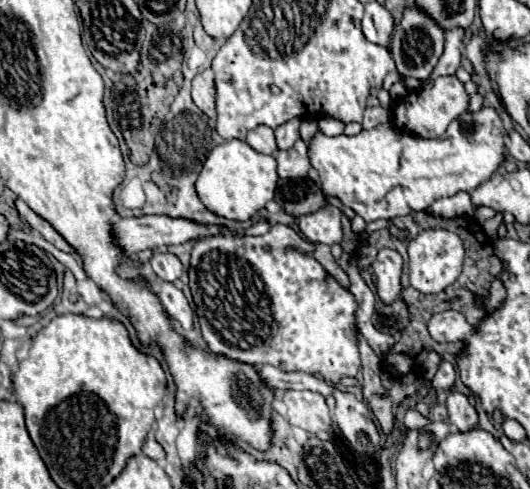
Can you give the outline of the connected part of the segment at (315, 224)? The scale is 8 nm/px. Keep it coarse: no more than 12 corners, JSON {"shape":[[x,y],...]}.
{"shape":[[327,203],[301,215],[299,229],[313,243],[341,243],[341,215]]}

